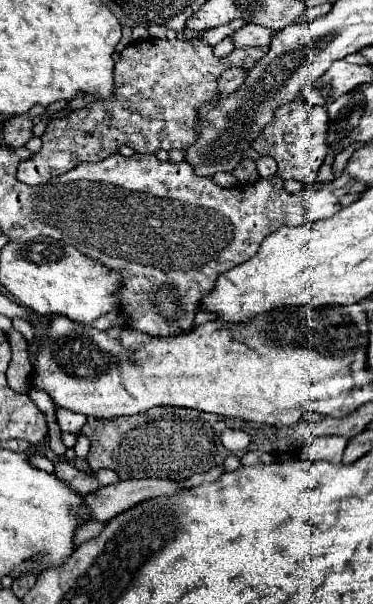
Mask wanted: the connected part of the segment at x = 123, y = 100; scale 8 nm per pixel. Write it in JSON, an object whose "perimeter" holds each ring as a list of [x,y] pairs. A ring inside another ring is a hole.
{"perimeter":[[[147,38],[139,42],[131,42],[123,52],[119,62],[115,64],[115,90],[109,98],[103,100],[93,100],[85,108],[73,110],[65,118],[53,118],[41,140],[43,146],[39,152],[35,152],[29,160],[23,160],[17,168],[17,178],[29,186],[39,186],[49,182],[53,176],[65,174],[73,170],[81,162],[97,162],[107,158],[109,154],[115,154],[121,144],[131,146],[139,154],[155,154],[159,148],[163,150],[173,150],[173,148],[187,148],[197,140],[197,122],[199,122],[199,110],[205,104],[217,106],[219,102],[219,92],[217,92],[217,78],[221,76],[223,70],[239,66],[245,70],[251,70],[265,54],[265,48],[241,48],[233,50],[225,58],[215,58],[213,48],[203,44],[199,38],[195,40],[157,40],[157,38]]]}

